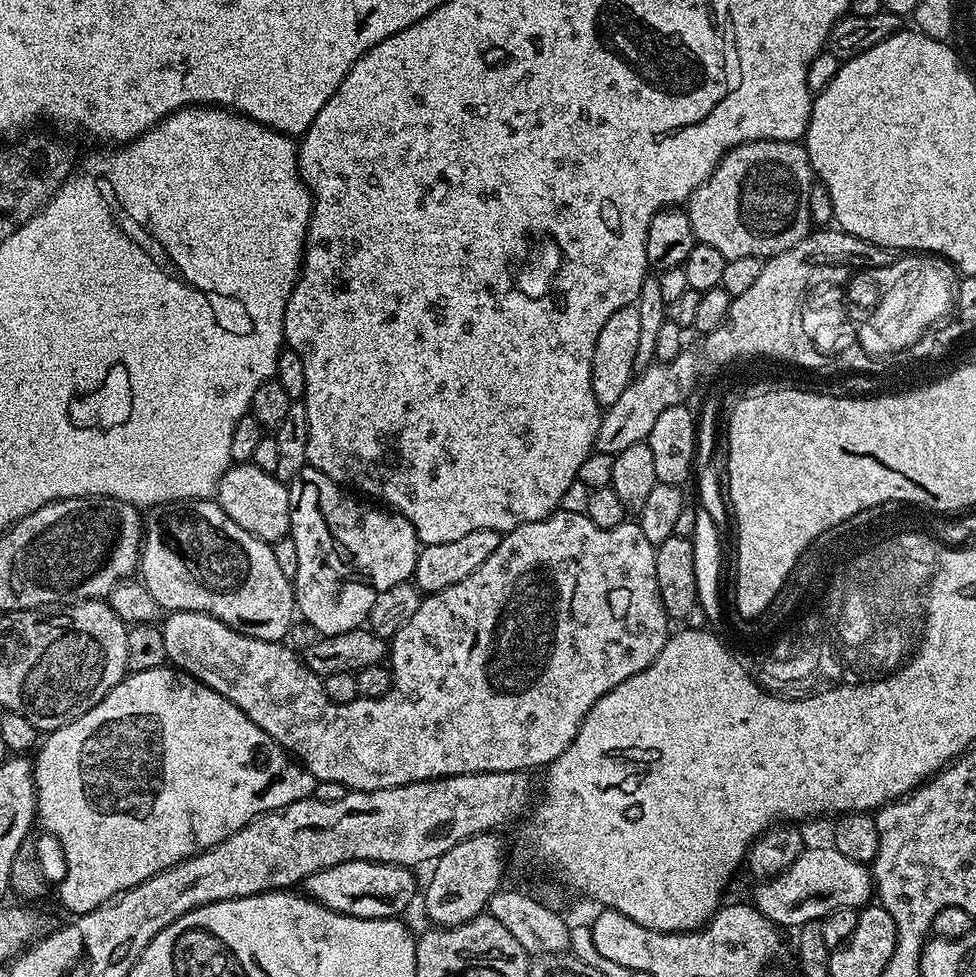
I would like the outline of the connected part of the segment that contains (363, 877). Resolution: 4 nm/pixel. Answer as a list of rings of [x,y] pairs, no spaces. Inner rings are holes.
[[[351,860],[310,874],[302,881],[302,892],[308,899],[316,900],[323,908],[327,908],[329,912],[337,912],[340,916],[353,916],[363,920],[387,920],[404,914],[400,912],[406,911],[411,906],[415,896],[417,899],[418,884],[416,888],[416,880],[412,875],[414,875],[413,869],[398,864],[375,864],[372,860]]]

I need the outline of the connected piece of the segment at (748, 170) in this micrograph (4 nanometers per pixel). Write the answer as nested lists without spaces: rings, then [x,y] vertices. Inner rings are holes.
[[[755,140],[731,148],[720,164],[686,201],[697,241],[714,246],[728,260],[777,256],[806,238],[813,227],[810,190],[814,173],[803,143]]]

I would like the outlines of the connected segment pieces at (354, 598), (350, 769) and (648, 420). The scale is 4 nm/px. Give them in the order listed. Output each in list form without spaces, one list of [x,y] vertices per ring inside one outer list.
[[[305,466],[288,484],[288,493],[292,527],[290,539],[294,546],[298,546],[298,574],[294,577],[294,595],[299,615],[304,615],[309,626],[317,628],[320,636],[333,636],[361,627],[368,619],[370,606],[374,606],[374,598],[378,598],[382,590],[390,590],[390,586],[412,580],[416,556],[422,547],[416,538],[416,531],[400,513],[357,498],[351,491],[326,478],[326,474],[317,468]]]
[[[557,510],[544,520],[530,522],[518,526],[512,532],[501,535],[498,550],[474,570],[462,582],[454,582],[454,586],[446,586],[446,590],[438,590],[425,595],[421,599],[418,610],[414,610],[414,618],[398,630],[398,634],[390,641],[390,671],[392,685],[386,694],[373,700],[357,698],[345,704],[333,703],[324,693],[324,681],[316,676],[299,655],[296,656],[287,648],[287,643],[278,640],[250,638],[214,618],[201,612],[168,612],[162,620],[162,638],[166,641],[167,663],[171,667],[200,680],[210,690],[222,694],[250,722],[254,722],[270,738],[274,738],[291,754],[316,781],[342,782],[353,792],[369,792],[370,790],[386,790],[407,784],[417,784],[423,780],[439,780],[446,776],[461,776],[471,772],[522,772],[543,769],[554,762],[570,742],[578,734],[585,714],[614,686],[626,682],[634,674],[646,670],[658,658],[662,646],[666,646],[670,635],[670,621],[662,606],[662,598],[658,594],[658,578],[654,570],[656,561],[656,545],[642,534],[639,523],[625,522],[614,529],[600,529],[583,511],[564,512]]]
[[[685,350],[678,354],[678,358],[674,358],[674,362],[654,362],[643,369],[628,383],[626,390],[622,390],[618,402],[603,409],[595,451],[615,454],[626,450],[626,446],[645,443],[650,430],[654,430],[654,421],[662,415],[662,410],[670,410],[670,406],[678,406],[689,399],[687,396],[695,390],[696,379],[700,376],[699,367],[697,353]]]

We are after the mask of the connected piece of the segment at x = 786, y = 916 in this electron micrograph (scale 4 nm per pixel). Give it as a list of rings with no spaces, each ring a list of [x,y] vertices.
[[[833,846],[805,847],[803,854],[786,871],[757,885],[756,893],[750,896],[751,903],[763,916],[770,918],[772,924],[784,930],[799,930],[806,924],[823,921],[834,910],[859,910],[874,896],[871,871],[865,865],[846,858]]]

